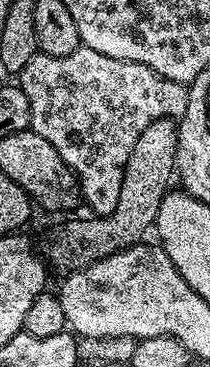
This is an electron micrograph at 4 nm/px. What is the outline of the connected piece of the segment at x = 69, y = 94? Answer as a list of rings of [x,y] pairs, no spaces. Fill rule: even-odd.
[[[85,46],[78,47],[72,54],[64,54],[64,58],[56,58],[55,56],[39,52],[38,55],[32,58],[32,62],[28,62],[28,66],[24,66],[22,72],[17,73],[16,83],[18,87],[24,90],[24,94],[28,98],[30,128],[36,134],[40,134],[40,138],[44,138],[46,141],[52,142],[52,146],[56,146],[56,154],[60,154],[62,161],[77,176],[81,199],[84,201],[84,204],[91,208],[91,213],[94,216],[110,216],[112,210],[116,210],[116,201],[120,199],[120,182],[124,174],[124,166],[128,162],[128,154],[132,154],[132,146],[136,146],[136,138],[140,138],[140,134],[144,134],[144,130],[148,126],[152,126],[152,122],[182,117],[184,110],[188,106],[187,85],[165,80],[152,70],[148,70],[146,66],[140,66],[136,62],[128,62],[120,58],[108,58],[108,54],[100,54],[96,50]]]

